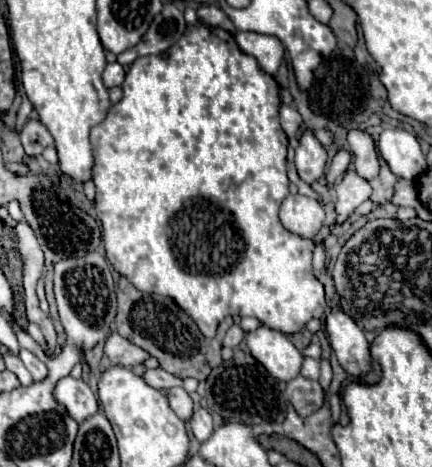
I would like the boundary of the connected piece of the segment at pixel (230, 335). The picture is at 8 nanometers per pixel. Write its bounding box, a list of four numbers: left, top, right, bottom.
[223,324,245,348]

